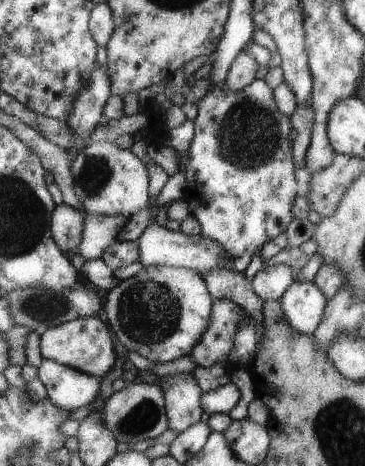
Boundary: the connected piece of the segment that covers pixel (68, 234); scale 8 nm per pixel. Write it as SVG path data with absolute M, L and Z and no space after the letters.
M64 204L57 206L52 218L54 239L66 254L77 253L81 244L85 216L81 210Z

